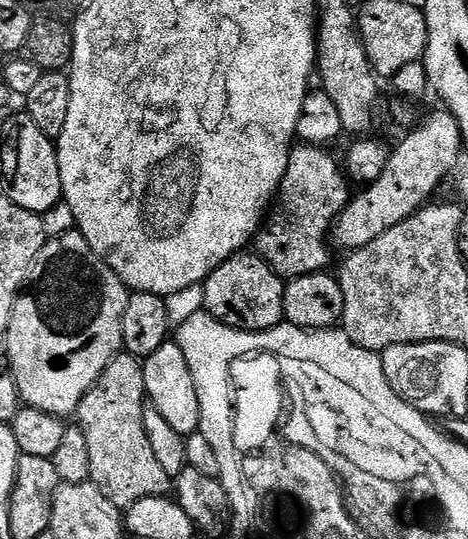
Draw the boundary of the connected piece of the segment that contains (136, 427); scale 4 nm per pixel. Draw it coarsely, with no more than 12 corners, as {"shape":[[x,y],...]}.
{"shape":[[119,354],[75,413],[89,480],[118,506],[154,463],[142,361]]}

